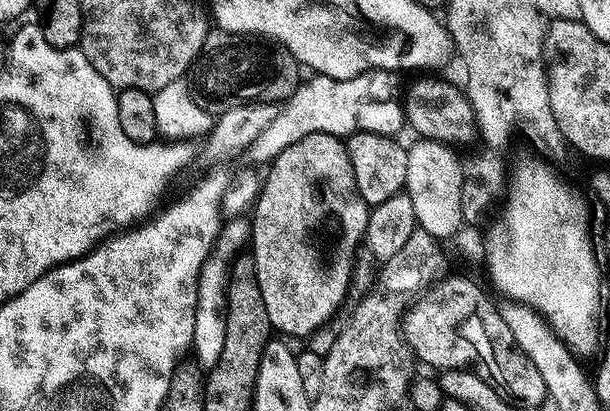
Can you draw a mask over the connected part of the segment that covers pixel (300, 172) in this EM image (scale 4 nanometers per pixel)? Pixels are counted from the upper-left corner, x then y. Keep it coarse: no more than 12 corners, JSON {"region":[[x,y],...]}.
{"region":[[348,145],[270,161],[250,254],[277,333],[344,305],[370,206]]}

